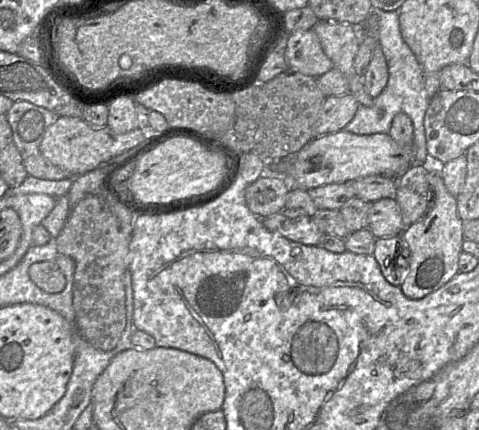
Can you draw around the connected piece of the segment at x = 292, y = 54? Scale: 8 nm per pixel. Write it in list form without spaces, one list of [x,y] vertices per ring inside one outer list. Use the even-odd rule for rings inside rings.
[[[313,30],[289,34],[285,60],[290,70],[313,78],[318,78],[333,68],[332,61],[323,52]]]

